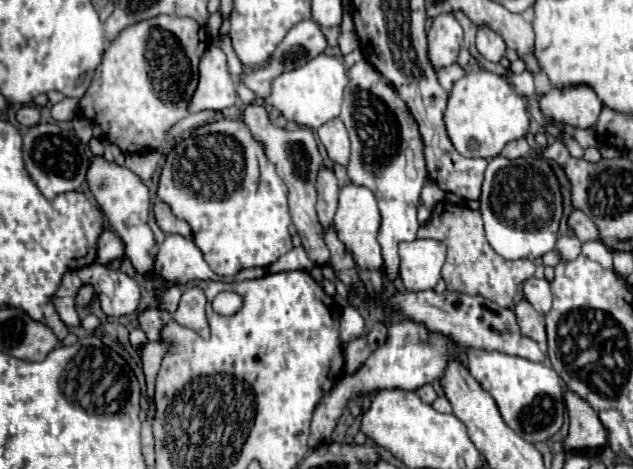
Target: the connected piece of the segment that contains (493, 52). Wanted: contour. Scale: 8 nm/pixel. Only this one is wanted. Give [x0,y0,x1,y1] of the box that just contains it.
[476,26,506,62]

